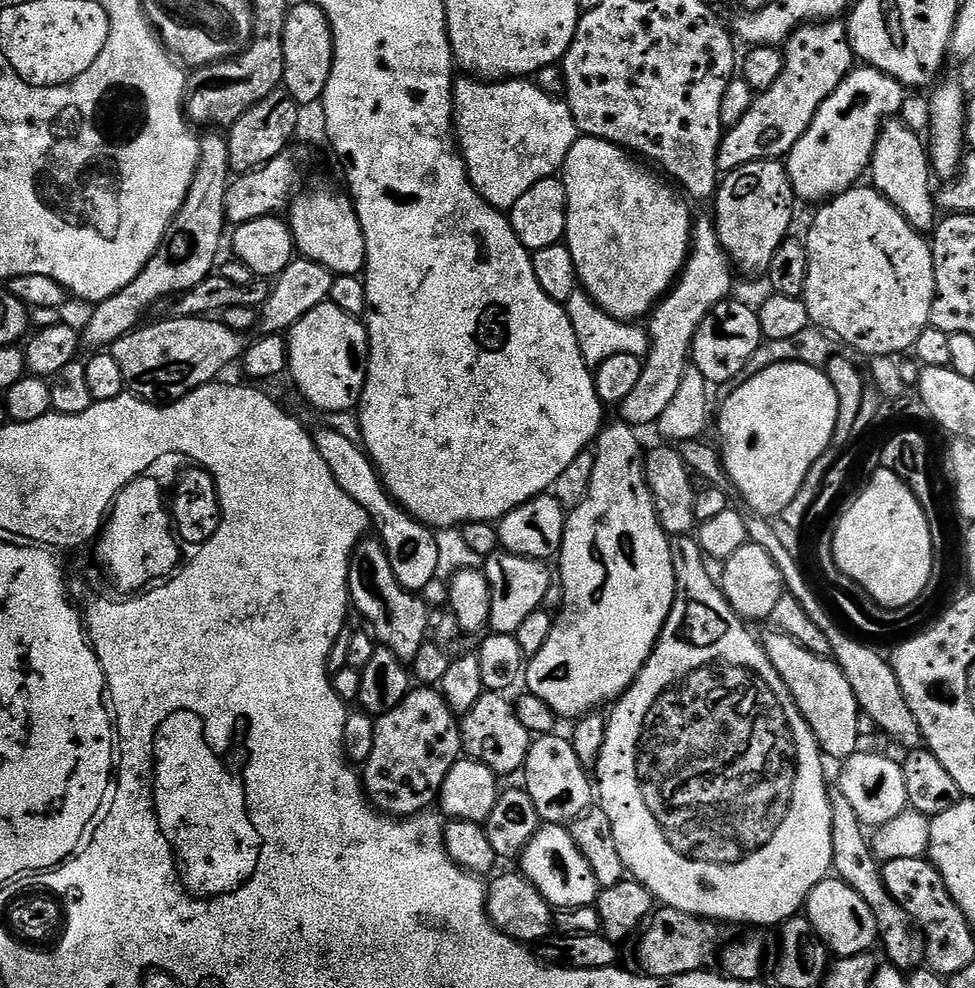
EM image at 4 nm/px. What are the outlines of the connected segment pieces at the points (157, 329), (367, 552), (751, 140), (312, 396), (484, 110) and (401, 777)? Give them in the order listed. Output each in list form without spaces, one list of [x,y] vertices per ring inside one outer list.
[[[187,316],[186,318],[163,318],[157,324],[145,323],[135,328],[130,334],[118,338],[110,346],[114,362],[122,370],[124,387],[131,395],[139,396],[149,402],[171,402],[180,400],[186,394],[198,390],[202,386],[213,383],[219,372],[224,372],[232,363],[241,359],[246,347],[246,340],[241,333],[226,326],[223,319],[205,318],[203,316]]]
[[[365,538],[352,551],[352,565],[348,567],[348,594],[350,604],[364,615],[367,627],[383,647],[389,648],[405,662],[415,660],[418,650],[429,639],[428,608],[420,601],[421,597],[408,592],[394,578],[394,569],[390,567],[388,551],[376,538]]]
[[[839,19],[805,24],[796,29],[782,45],[784,66],[778,82],[770,90],[759,93],[753,99],[750,110],[733,128],[727,129],[720,141],[717,166],[727,174],[750,162],[780,160],[787,157],[798,138],[806,134],[818,106],[838,90],[838,86],[852,72],[854,53],[848,40],[847,27]]]
[[[331,302],[319,304],[292,327],[286,339],[287,375],[317,413],[351,412],[359,405],[368,373],[368,325],[361,317],[346,314]]]
[[[475,78],[457,79],[454,84],[454,131],[458,147],[468,166],[470,182],[491,208],[511,210],[514,202],[547,176],[556,176],[574,146],[578,129],[574,114],[563,99],[543,92],[531,79],[497,80],[485,82]]]
[[[432,686],[413,687],[394,710],[379,717],[374,730],[374,750],[370,750],[370,758],[362,766],[362,783],[372,807],[393,818],[417,816],[419,812],[431,809],[437,803],[446,774],[450,774],[464,752],[460,725],[461,721],[448,705],[443,691]]]

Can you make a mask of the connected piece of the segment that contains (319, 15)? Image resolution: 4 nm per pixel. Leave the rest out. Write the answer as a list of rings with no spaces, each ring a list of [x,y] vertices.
[[[311,2],[293,3],[288,9],[282,42],[284,43],[283,91],[289,92],[301,106],[319,105],[323,101],[326,82],[332,69],[332,27],[328,15]]]

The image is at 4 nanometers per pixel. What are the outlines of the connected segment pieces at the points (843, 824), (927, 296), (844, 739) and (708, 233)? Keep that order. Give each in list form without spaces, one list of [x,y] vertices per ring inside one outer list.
[[[832,786],[828,789],[828,797],[830,798],[830,820],[832,822],[832,830],[830,832],[832,872],[839,877],[839,880],[850,886],[870,906],[871,913],[874,914],[875,921],[877,922],[877,930],[879,932],[878,944],[880,948],[884,947],[887,961],[901,970],[911,969],[917,961],[915,962],[916,952],[912,949],[912,932],[914,936],[914,928],[908,919],[908,912],[892,897],[890,890],[886,888],[881,861],[876,859],[876,853],[872,850],[869,833],[866,831],[864,823],[858,818],[858,813],[854,811],[852,803],[846,799],[846,794],[842,794],[840,787]]]
[[[853,186],[848,189],[846,192],[841,192],[840,195],[832,197],[831,200],[821,203],[819,205],[820,208],[816,212],[816,217],[812,220],[812,225],[808,228],[808,236],[806,235],[806,243],[808,245],[808,273],[806,274],[806,290],[804,291],[804,295],[802,297],[804,301],[804,305],[806,306],[806,310],[808,311],[808,319],[811,321],[813,325],[817,329],[823,330],[825,333],[831,334],[836,337],[837,341],[849,344],[852,348],[857,348],[860,352],[865,352],[868,358],[874,356],[890,356],[895,357],[897,354],[904,353],[896,353],[896,352],[904,352],[913,347],[915,345],[916,339],[918,338],[918,334],[922,334],[922,330],[926,327],[929,327],[930,324],[930,306],[932,305],[932,300],[936,297],[936,283],[934,282],[934,262],[932,261],[932,246],[931,243],[921,233],[917,232],[916,229],[910,226],[910,222],[906,222],[906,218],[902,218],[902,214],[899,210],[895,208],[887,198],[885,198],[882,193],[876,191],[875,188],[871,186],[865,186],[865,188],[860,188],[861,186]]]
[[[771,631],[762,636],[764,652],[770,658],[774,670],[782,674],[782,682],[786,682],[798,710],[806,718],[814,738],[820,744],[821,752],[828,758],[832,759],[833,756],[836,762],[848,760],[854,753],[861,751],[862,738],[858,734],[861,711],[854,698],[854,690],[850,690],[850,682],[846,682],[846,674],[842,674],[835,659],[806,650],[785,632]]]
[[[697,219],[692,230],[688,261],[684,263],[680,279],[673,284],[671,292],[652,309],[647,321],[649,324],[646,324],[646,331],[650,341],[648,355],[643,361],[636,388],[630,390],[630,394],[622,401],[623,419],[627,423],[633,426],[655,425],[662,410],[674,402],[674,394],[678,394],[678,386],[682,386],[682,378],[690,367],[694,334],[698,326],[702,326],[702,318],[706,318],[706,314],[710,314],[718,302],[733,295],[732,276],[734,265],[720,245],[715,223],[711,219]]]

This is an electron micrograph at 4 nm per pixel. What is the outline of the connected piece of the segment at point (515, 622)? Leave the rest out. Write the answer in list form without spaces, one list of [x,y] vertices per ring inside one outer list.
[[[499,551],[483,561],[482,571],[489,582],[490,612],[487,627],[493,633],[513,635],[530,618],[541,611],[541,604],[554,581],[554,572],[543,560],[531,560],[513,552]]]

